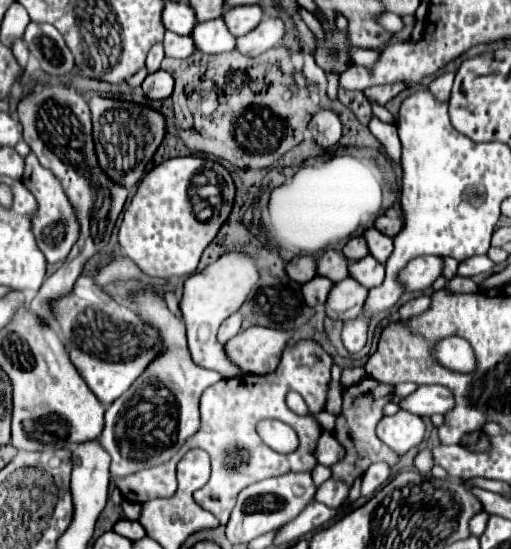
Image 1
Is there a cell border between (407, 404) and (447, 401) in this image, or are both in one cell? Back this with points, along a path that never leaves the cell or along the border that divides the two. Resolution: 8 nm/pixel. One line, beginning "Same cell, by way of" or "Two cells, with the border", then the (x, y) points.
Same cell, by way of (434, 400)

